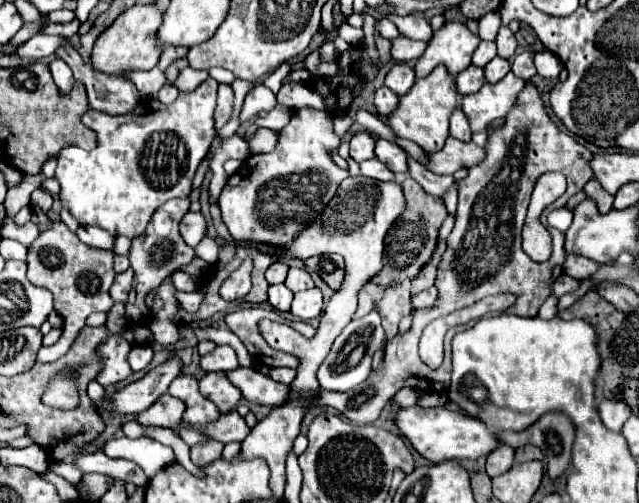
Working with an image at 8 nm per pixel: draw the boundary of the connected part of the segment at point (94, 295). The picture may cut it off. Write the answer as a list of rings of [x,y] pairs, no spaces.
[[[54,221],[46,231],[38,235],[38,239],[28,247],[28,279],[40,287],[46,287],[54,295],[54,309],[64,319],[64,331],[56,345],[40,347],[38,359],[40,363],[50,363],[60,359],[70,345],[74,343],[78,331],[86,325],[90,313],[104,311],[108,313],[114,305],[108,289],[116,277],[114,273],[114,253],[106,249],[96,249],[78,239],[62,221]]]

